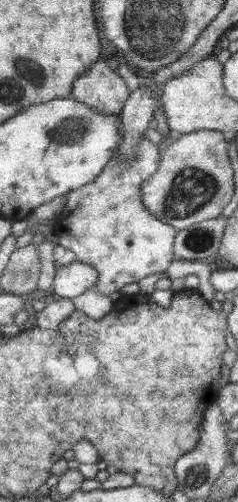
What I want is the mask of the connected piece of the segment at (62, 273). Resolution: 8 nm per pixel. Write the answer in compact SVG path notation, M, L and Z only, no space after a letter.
M73 261L68 265L58 265L54 275L53 294L62 298L74 298L84 291L95 288L98 272L94 266Z

